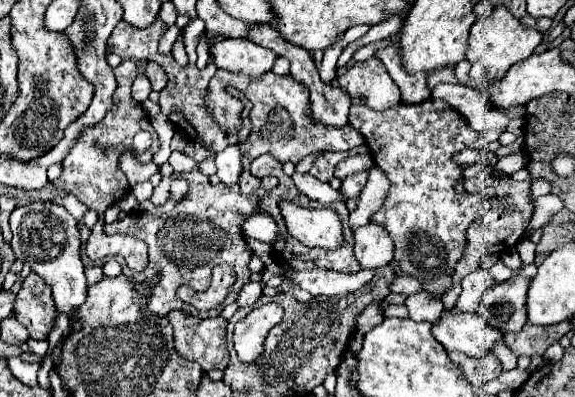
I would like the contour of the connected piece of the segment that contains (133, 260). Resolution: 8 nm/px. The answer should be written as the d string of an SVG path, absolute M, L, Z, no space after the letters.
M93 228L88 243L86 243L86 254L93 261L107 256L120 255L134 273L140 273L148 263L148 249L144 241L130 237L130 235L96 233Z

